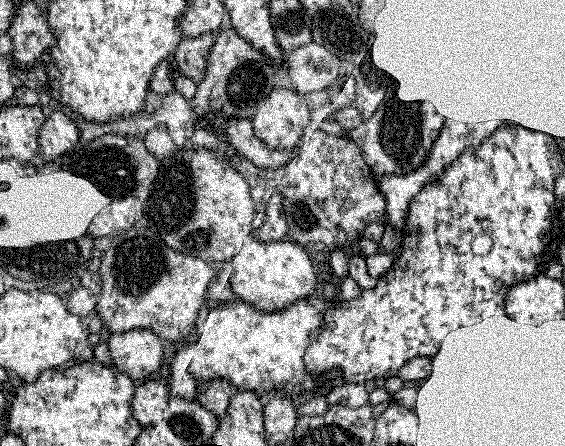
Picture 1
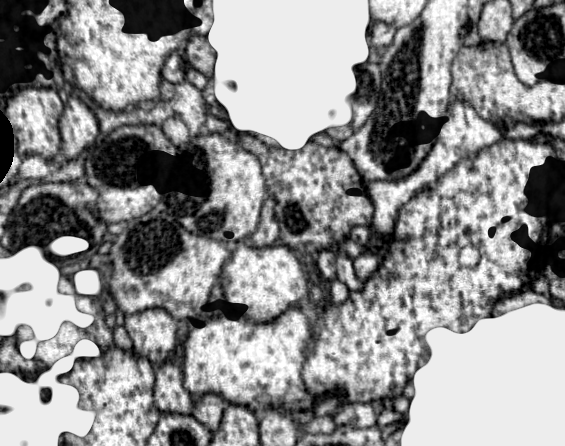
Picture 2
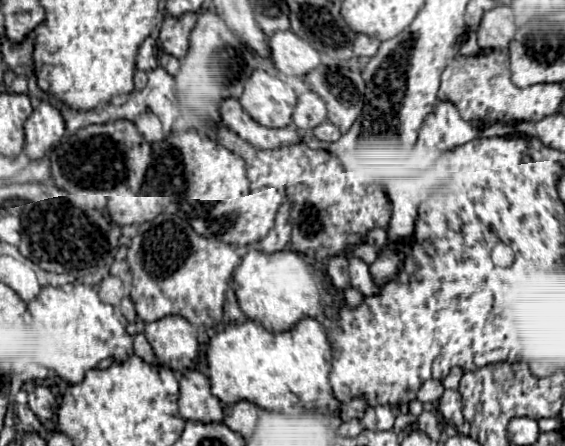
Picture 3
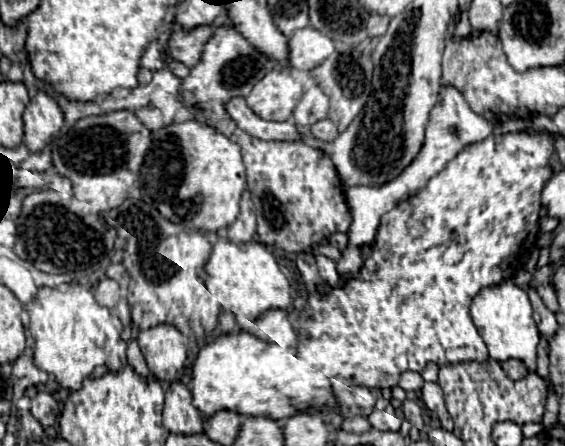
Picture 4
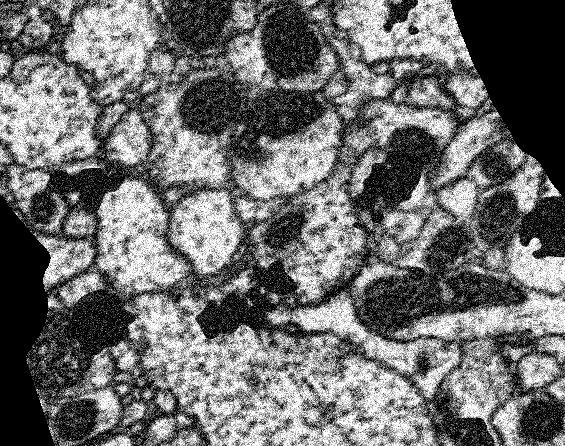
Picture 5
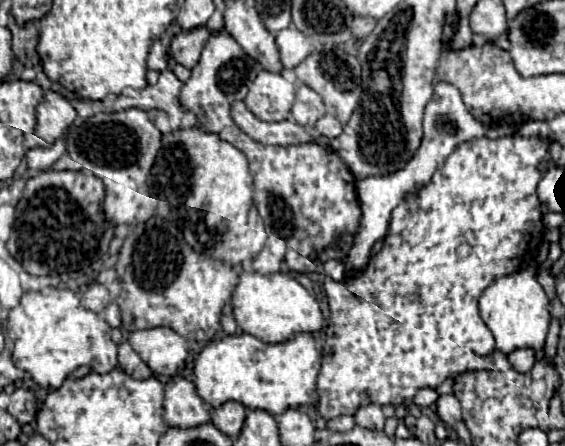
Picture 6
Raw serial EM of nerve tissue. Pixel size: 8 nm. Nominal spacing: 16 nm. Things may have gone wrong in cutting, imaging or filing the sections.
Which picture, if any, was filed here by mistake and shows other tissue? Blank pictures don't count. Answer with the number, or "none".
none

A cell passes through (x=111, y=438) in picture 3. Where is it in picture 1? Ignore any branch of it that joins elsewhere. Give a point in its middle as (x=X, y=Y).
(x=76, y=421)

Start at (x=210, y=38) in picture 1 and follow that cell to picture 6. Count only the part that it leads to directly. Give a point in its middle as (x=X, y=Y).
(x=187, y=45)

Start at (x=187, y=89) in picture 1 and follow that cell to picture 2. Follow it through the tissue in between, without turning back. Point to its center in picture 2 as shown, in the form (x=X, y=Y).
(x=197, y=80)

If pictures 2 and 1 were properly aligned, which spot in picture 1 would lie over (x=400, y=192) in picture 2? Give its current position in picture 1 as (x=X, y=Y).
(x=409, y=184)

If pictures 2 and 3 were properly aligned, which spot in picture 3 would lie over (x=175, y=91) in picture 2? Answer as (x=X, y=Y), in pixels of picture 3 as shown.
(x=147, y=80)

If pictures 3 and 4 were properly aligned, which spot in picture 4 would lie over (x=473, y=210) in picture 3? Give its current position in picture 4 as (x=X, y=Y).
(x=441, y=216)

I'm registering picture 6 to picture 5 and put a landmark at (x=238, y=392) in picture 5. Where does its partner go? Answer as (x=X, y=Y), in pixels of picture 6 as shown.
(x=417, y=314)

